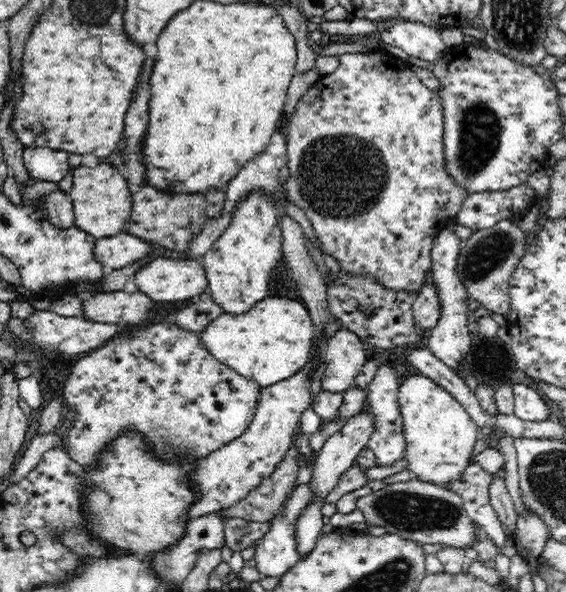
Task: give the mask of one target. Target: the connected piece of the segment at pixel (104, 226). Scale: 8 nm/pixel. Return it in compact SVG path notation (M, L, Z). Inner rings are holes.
M99 161L95 167L79 165L73 167L71 172L73 183L68 194L74 205L75 225L96 239L121 234L132 212L132 193L126 179L106 161Z

